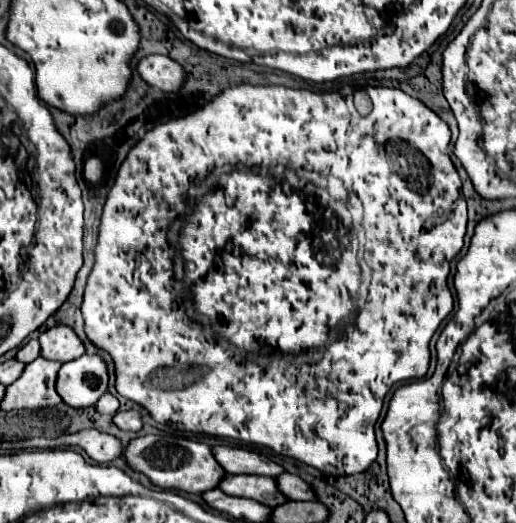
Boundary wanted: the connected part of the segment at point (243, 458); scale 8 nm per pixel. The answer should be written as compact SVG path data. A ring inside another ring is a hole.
M215 446L213 454L229 474L257 474L257 476L277 478L279 474L285 472L279 464L269 460L265 454L257 454L245 448Z

